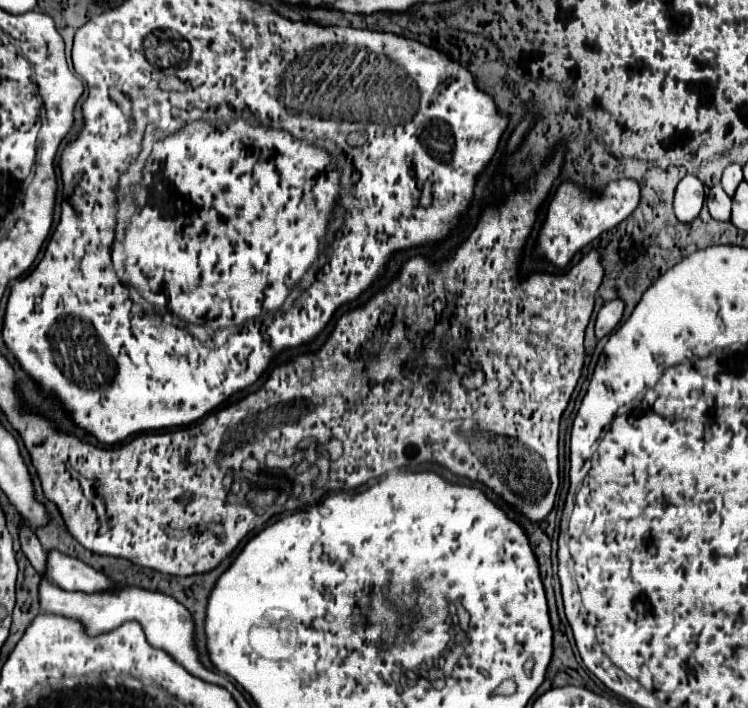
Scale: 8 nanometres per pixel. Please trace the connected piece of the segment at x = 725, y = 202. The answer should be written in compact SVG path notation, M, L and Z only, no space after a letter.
M715 185L707 197L709 213L717 221L729 221L731 219L731 197L723 191L721 185Z

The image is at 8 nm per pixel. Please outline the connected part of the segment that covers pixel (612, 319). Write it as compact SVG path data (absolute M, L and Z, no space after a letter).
M619 299L609 301L609 303L603 305L603 309L599 311L597 321L595 321L595 335L597 335L597 339L605 337L607 333L611 333L619 325L619 321L623 317L623 311L625 311L625 305Z

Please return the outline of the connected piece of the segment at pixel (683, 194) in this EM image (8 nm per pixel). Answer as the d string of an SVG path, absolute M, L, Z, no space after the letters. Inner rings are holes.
M687 175L681 179L681 183L677 185L675 191L675 215L679 221L689 223L693 221L703 207L705 201L705 191L703 191L703 183L695 177L695 175Z

